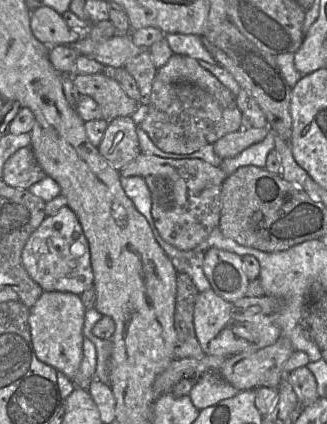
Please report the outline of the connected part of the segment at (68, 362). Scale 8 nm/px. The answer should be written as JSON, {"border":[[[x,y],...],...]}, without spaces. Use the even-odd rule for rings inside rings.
{"border":[[[43,292],[37,302],[29,309],[31,340],[38,359],[66,375],[77,387],[88,390],[95,379],[88,373],[80,371],[83,360],[83,327],[86,309],[80,296],[68,292]]]}

